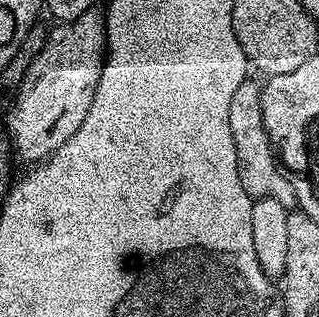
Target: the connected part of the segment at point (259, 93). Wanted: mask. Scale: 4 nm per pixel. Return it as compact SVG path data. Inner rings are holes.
M248 77L241 85L237 85L233 101L229 101L229 133L231 143L237 145L240 184L245 185L245 193L249 193L252 200L272 199L281 201L281 205L289 209L294 208L293 185L277 158L275 148L271 146L271 138L263 124L263 89L260 80Z

